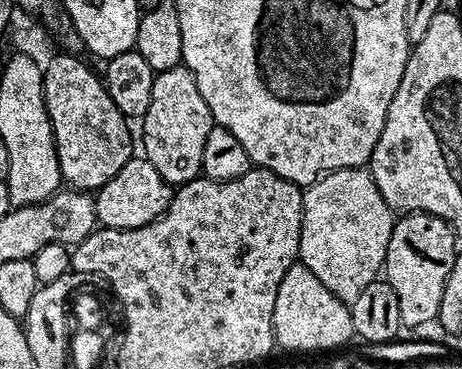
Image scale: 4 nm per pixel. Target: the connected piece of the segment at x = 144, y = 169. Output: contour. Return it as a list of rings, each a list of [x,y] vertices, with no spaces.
[[[133,156],[116,176],[95,191],[96,221],[105,230],[142,228],[153,222],[155,218],[161,218],[168,211],[173,193],[173,187],[169,186],[166,180],[162,180],[162,176],[158,176],[158,168],[154,168],[154,164],[150,164],[143,156]]]

